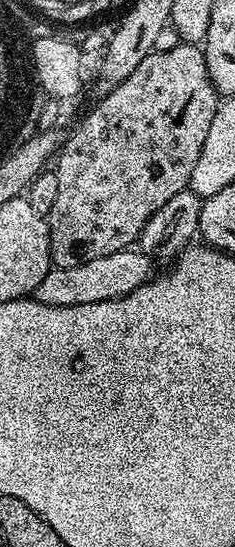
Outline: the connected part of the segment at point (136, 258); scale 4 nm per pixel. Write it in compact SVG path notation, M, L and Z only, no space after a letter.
M131 248L112 252L112 256L100 256L100 260L88 260L88 264L76 264L76 268L54 266L48 272L48 276L40 280L32 296L37 302L53 306L96 304L100 300L116 300L150 281L152 277L150 262L152 262L151 255L143 254L137 248Z

